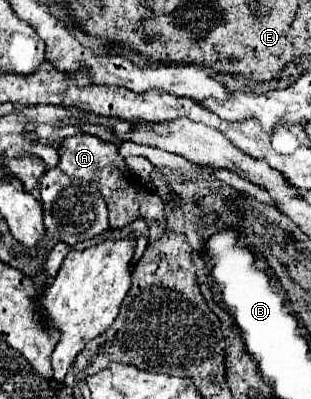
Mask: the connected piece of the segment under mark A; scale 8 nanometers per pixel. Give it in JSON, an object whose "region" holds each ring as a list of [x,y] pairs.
{"region":[[[74,135],[58,141],[58,167],[70,177],[70,179],[84,179],[90,183],[96,183],[98,191],[102,193],[108,213],[110,213],[110,227],[112,229],[122,229],[130,225],[136,219],[144,219],[150,229],[150,245],[156,243],[164,231],[166,231],[166,213],[164,213],[164,203],[162,199],[148,191],[142,181],[138,181],[132,173],[128,173],[128,167],[124,163],[124,157],[118,155],[118,149],[114,143],[106,143],[100,137],[94,135]]]}

